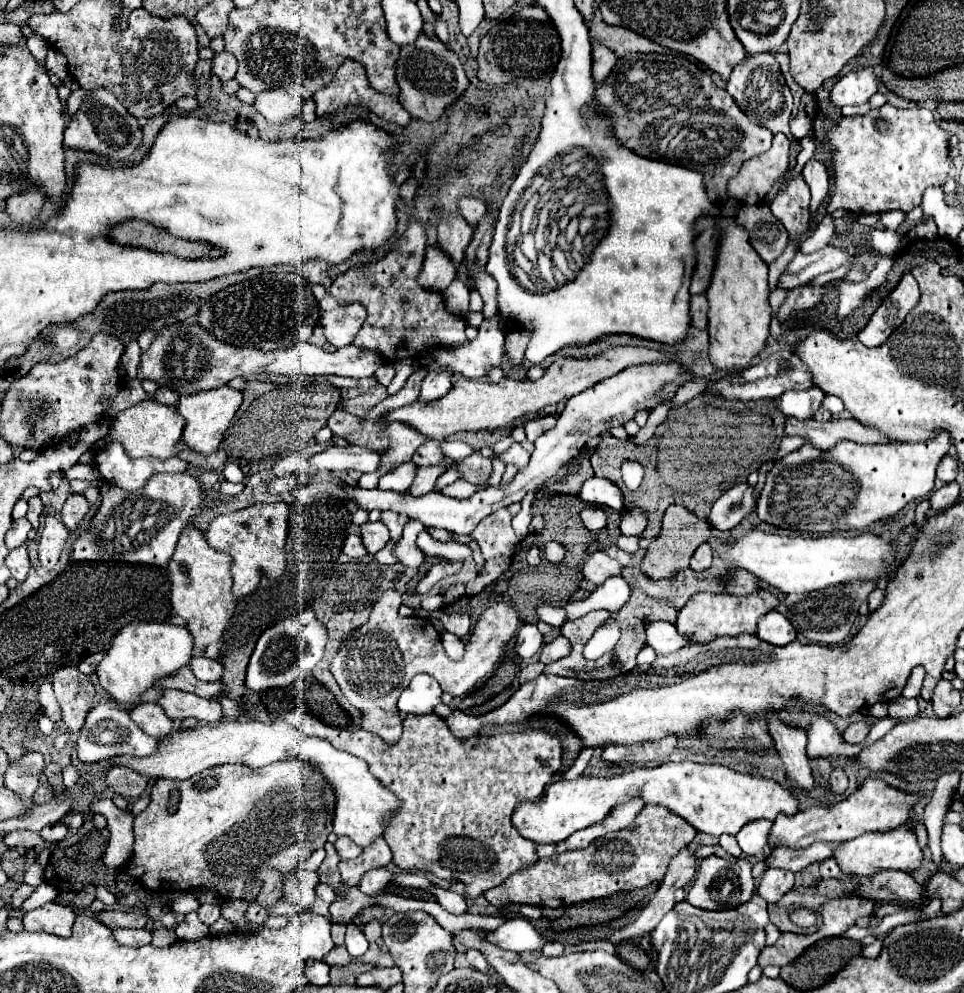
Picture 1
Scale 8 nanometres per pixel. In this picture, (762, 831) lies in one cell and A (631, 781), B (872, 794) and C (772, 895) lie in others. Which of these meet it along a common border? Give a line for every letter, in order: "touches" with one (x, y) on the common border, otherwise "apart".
A: touches (753, 820)
B: touches (768, 835)
C: apart

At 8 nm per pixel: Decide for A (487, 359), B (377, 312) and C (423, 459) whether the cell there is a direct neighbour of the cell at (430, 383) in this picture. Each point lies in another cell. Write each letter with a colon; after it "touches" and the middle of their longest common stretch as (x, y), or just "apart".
A: touches (442, 369)
B: apart
C: apart

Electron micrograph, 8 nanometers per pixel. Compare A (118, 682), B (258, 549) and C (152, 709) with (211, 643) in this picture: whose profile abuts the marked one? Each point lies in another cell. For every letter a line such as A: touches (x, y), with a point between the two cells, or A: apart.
A: touches (192, 639)
B: touches (229, 563)
C: apart

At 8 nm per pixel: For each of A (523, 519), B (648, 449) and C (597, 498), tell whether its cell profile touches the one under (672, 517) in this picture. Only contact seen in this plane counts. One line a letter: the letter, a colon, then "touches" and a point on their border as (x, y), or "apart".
A: apart
B: touches (682, 506)
C: apart

